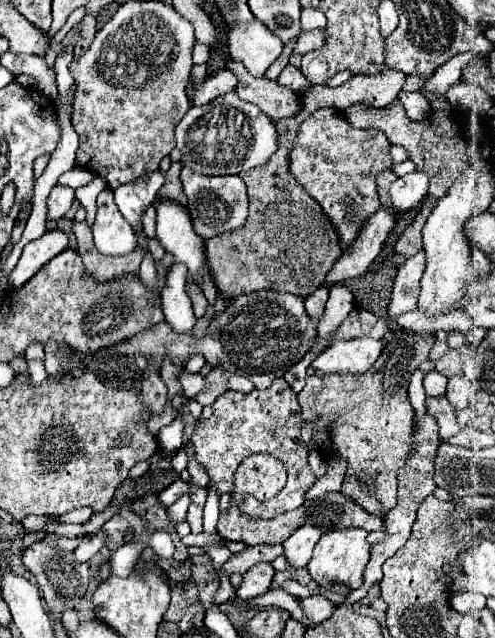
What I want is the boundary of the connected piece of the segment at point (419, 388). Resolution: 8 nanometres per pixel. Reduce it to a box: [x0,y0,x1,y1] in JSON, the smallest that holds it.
[408,370,427,418]

